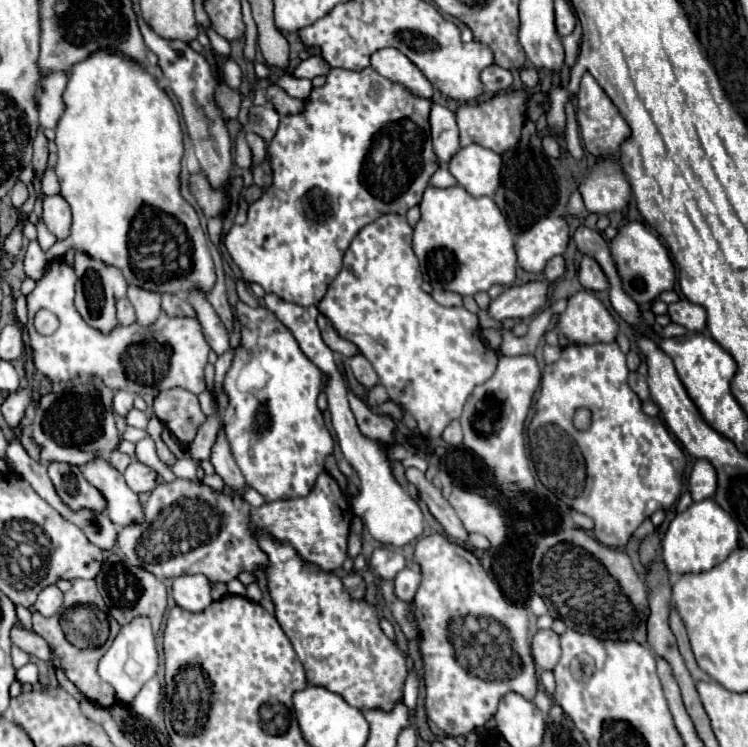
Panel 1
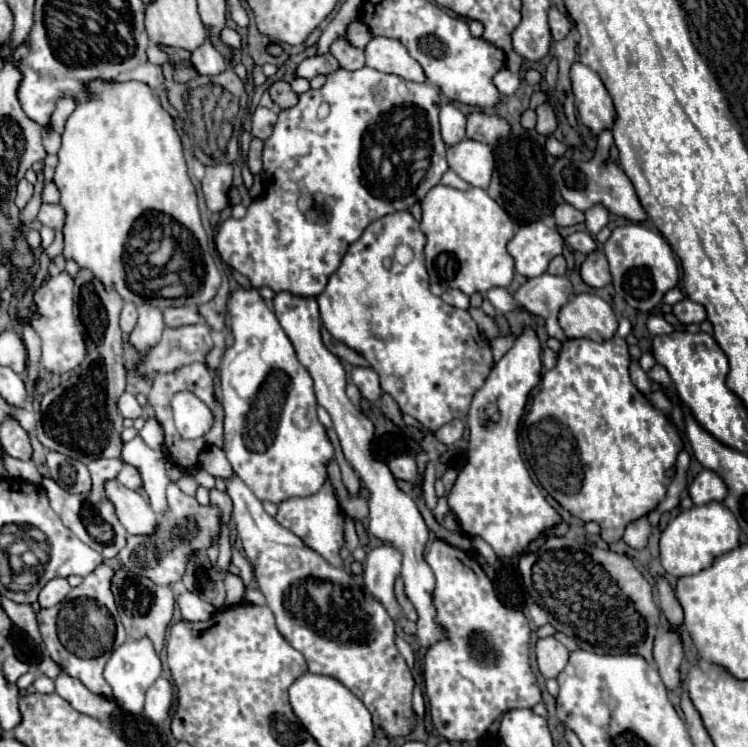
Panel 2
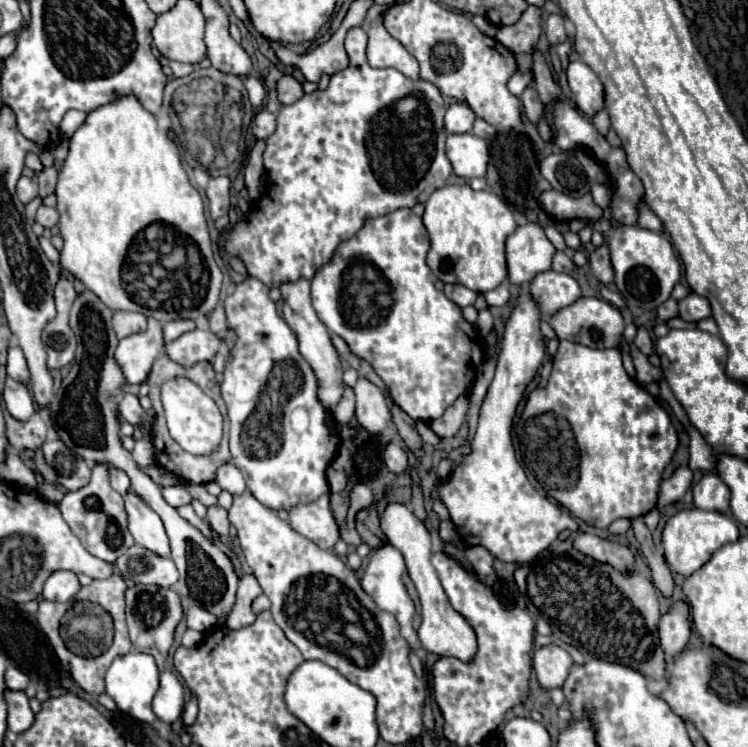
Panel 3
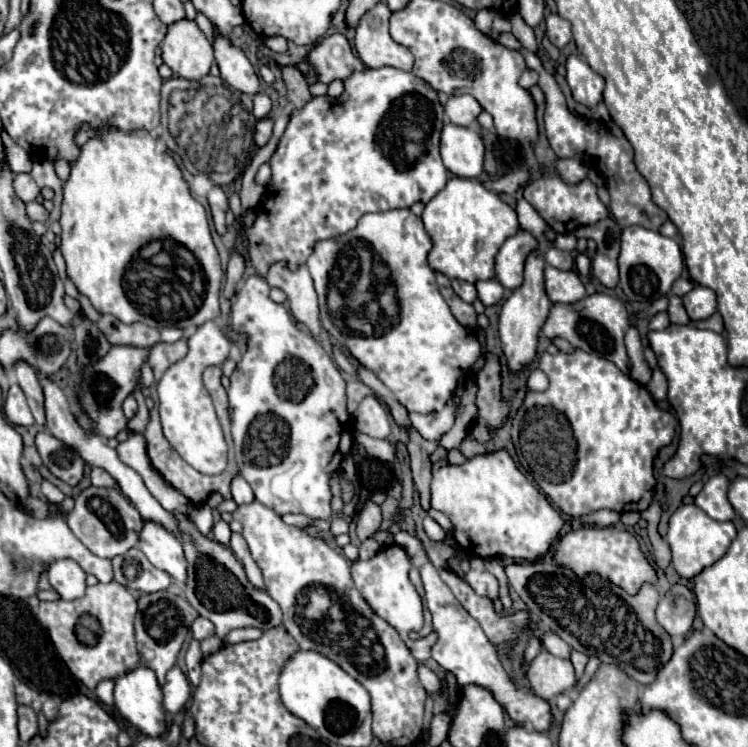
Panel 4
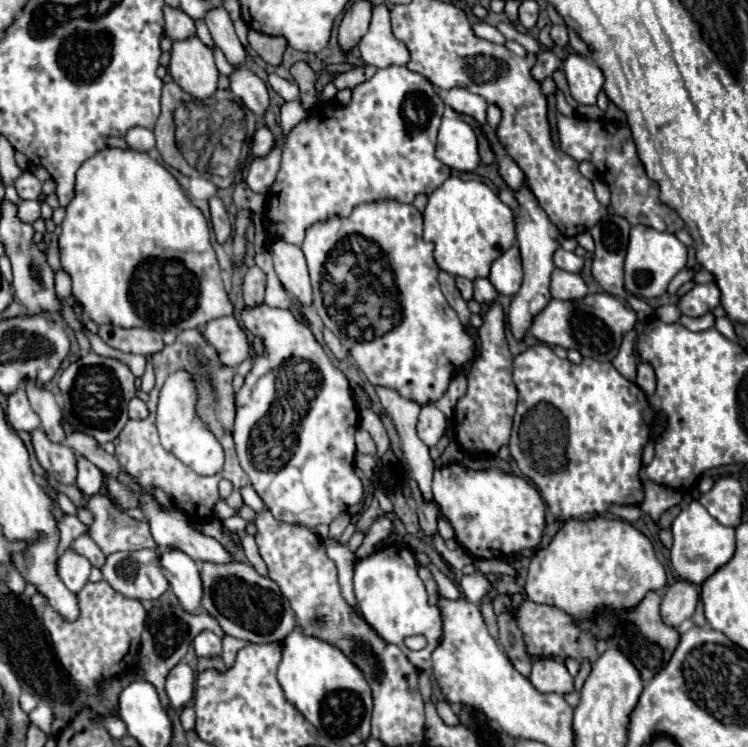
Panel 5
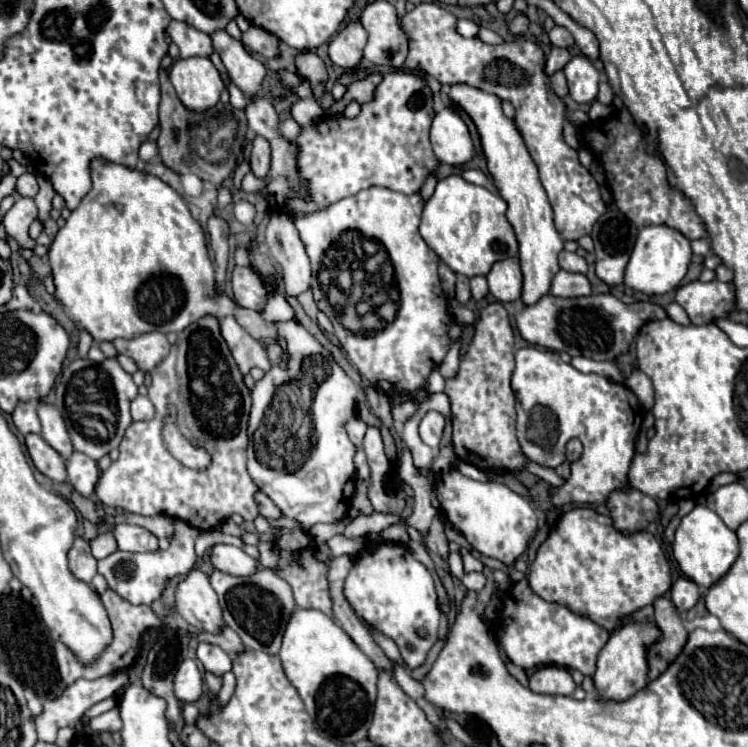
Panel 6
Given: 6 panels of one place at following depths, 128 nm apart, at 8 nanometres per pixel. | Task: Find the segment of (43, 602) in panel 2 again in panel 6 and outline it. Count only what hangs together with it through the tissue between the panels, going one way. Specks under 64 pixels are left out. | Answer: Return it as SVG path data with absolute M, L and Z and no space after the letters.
M76 538L74 540L74 546L68 554L70 558L70 570L76 578L84 580L84 582L90 582L96 574L96 558L92 556L90 548L88 548L88 540L86 538Z

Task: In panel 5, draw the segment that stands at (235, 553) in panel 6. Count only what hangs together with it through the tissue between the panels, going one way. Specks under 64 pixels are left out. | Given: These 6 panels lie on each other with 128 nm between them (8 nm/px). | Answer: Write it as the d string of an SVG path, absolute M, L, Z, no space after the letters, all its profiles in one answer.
M144 496L144 512L150 516L150 530L158 546L178 546L196 562L214 562L214 564L228 564L236 558L214 538L200 534L188 522L188 518L172 508L162 512L156 508L156 500Z

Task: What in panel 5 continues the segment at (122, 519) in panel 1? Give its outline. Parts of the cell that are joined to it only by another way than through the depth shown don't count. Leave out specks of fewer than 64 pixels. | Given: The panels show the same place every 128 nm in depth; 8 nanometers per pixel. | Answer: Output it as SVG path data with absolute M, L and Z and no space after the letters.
M166 552L162 554L160 564L180 606L186 612L200 614L202 612L200 596L204 594L204 588L200 584L200 570L196 562L184 552Z

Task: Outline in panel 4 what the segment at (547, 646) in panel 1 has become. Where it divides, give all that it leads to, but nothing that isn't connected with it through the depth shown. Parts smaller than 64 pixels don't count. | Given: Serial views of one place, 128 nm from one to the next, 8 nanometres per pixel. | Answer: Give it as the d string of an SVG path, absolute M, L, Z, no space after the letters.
M542 650L528 668L528 680L538 696L552 700L574 686L574 666L570 660L560 660Z

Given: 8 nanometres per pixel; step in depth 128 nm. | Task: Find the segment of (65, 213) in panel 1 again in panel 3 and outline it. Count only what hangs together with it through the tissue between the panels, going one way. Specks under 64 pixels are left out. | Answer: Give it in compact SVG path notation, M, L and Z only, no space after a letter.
M40 206L36 212L36 222L42 224L44 228L52 228L54 224L58 224L58 210L56 208L48 208L48 206Z

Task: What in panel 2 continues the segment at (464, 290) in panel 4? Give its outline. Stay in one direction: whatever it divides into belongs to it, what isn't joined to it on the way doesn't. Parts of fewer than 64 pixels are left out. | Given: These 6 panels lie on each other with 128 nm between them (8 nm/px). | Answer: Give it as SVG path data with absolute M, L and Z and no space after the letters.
M446 290L442 294L442 300L452 304L452 306L456 306L456 308L462 308L462 310L466 310L470 306L470 296L460 292L460 290Z

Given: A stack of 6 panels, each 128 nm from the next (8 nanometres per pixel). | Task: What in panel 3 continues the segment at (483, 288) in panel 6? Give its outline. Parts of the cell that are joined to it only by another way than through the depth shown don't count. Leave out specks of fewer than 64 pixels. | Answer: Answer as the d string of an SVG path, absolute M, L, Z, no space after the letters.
M500 284L498 288L494 288L494 290L486 292L486 294L484 294L484 298L486 298L488 306L504 306L504 304L508 302L508 298L510 298L508 286L506 286L506 284Z

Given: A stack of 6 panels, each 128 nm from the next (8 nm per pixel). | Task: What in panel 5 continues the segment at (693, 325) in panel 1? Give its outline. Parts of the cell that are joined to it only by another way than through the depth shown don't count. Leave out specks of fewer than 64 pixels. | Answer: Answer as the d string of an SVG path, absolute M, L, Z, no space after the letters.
M696 284L690 292L686 292L678 300L678 308L686 316L704 316L706 312L712 312L720 304L720 290L712 284Z

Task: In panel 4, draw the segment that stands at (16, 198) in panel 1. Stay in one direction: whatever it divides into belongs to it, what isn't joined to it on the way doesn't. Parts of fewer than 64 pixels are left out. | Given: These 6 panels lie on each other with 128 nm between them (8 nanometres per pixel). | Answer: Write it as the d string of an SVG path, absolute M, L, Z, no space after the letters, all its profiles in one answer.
M16 174L14 176L14 192L22 202L32 202L40 194L40 188L32 180L30 174Z

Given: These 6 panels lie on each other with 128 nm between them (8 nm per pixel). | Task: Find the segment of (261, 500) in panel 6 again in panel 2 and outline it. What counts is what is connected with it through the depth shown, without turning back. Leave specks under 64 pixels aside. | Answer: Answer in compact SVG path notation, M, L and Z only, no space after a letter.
M210 448L210 450L202 452L200 468L204 468L214 478L222 478L222 480L228 480L228 476L234 476L234 470L228 464L228 458L220 448Z

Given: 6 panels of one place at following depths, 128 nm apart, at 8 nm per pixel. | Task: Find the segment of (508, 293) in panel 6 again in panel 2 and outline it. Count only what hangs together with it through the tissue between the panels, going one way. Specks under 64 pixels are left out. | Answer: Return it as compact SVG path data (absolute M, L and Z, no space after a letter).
M544 222L526 224L508 242L508 252L516 262L516 272L534 278L546 272L554 256L562 254L562 236Z

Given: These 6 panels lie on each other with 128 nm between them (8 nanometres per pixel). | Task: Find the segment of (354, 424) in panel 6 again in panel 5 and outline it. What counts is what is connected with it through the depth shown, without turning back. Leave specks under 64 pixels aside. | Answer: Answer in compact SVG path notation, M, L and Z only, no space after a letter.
M362 428L356 430L356 448L362 454L374 454L376 452L376 446L374 446L370 434L366 430L362 430Z

